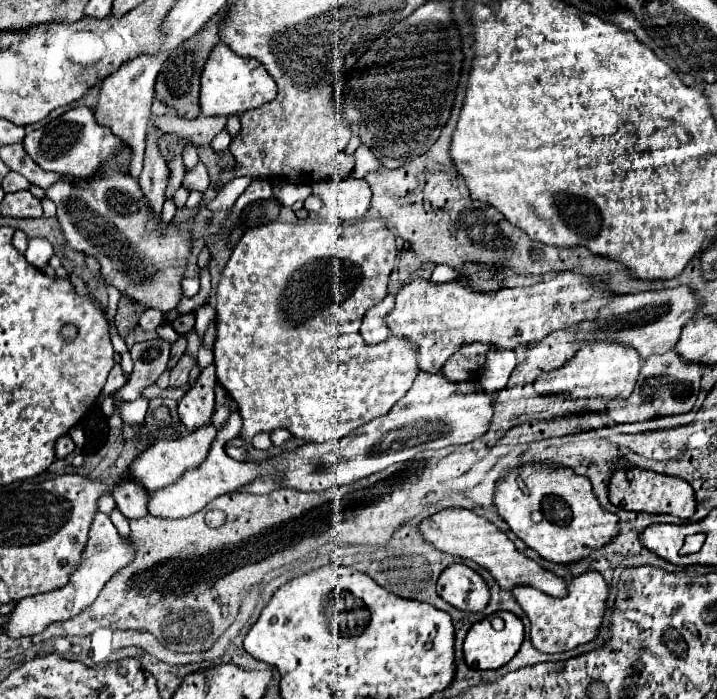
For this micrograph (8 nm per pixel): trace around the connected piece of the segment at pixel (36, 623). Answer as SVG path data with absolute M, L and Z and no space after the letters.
M96 513L92 529L90 529L90 539L88 539L88 549L84 553L84 561L82 561L80 569L76 569L76 573L72 573L72 581L64 589L38 593L36 597L24 597L24 601L18 601L16 607L12 609L12 613L2 623L2 631L12 639L32 637L36 633L42 633L52 623L66 621L66 619L78 615L82 609L86 609L88 605L94 603L94 599L98 597L102 587L110 581L110 577L118 569L126 567L132 561L132 557L134 557L134 549L130 545L130 539L122 539L118 535L116 527L112 525L112 521L106 513Z

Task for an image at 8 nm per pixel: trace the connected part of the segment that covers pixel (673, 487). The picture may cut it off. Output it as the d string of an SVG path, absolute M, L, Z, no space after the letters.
M620 461L618 471L612 475L610 485L610 503L636 513L670 513L682 519L690 519L696 511L696 495L688 481L668 477L662 473L652 473L644 469L624 469L624 461Z

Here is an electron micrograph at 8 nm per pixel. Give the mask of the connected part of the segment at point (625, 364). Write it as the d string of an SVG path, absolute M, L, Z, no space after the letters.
M586 343L564 367L538 377L536 395L564 395L570 399L590 399L590 397L628 399L636 385L640 365L642 365L640 355L632 353L632 349L624 349L624 345Z

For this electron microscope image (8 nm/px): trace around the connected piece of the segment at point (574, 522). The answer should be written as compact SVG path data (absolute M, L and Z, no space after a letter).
M524 465L514 469L496 483L496 509L530 549L560 565L588 557L592 549L608 545L620 533L618 515L600 507L590 481L564 467Z

